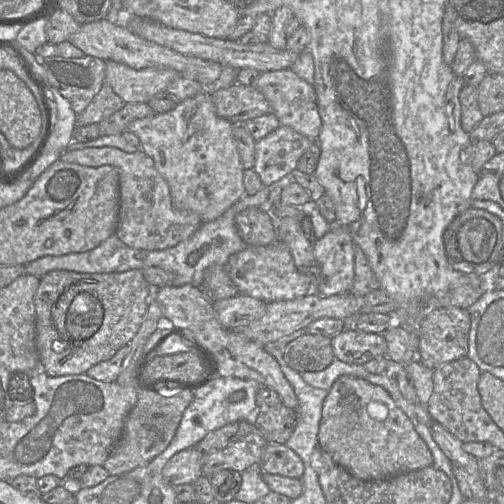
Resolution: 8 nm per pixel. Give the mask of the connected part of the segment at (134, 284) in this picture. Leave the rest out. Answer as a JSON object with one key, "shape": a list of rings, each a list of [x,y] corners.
{"shape":[[[68,270],[51,271],[40,278],[40,285],[34,298],[36,312],[36,346],[40,357],[40,366],[51,377],[78,375],[86,373],[91,367],[111,359],[119,349],[129,344],[144,321],[148,305],[153,298],[154,288],[146,281],[141,270],[129,270],[120,273],[78,273]]]}

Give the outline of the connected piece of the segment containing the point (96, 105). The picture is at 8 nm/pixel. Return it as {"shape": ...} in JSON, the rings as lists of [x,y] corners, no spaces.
{"shape":[[[104,82],[86,109],[77,114],[76,127],[99,123],[123,108],[125,104],[111,86]]]}

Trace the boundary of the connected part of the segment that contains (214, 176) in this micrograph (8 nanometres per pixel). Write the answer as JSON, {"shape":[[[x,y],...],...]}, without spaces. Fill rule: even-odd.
{"shape":[[[204,91],[180,101],[171,111],[132,121],[127,130],[137,135],[141,150],[153,159],[169,186],[173,205],[197,214],[207,223],[219,218],[246,194],[233,126],[217,115],[210,92]]]}

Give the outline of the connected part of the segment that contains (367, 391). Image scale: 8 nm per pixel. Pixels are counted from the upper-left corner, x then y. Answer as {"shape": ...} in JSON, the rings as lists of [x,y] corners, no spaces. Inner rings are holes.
{"shape":[[[339,377],[323,402],[318,447],[354,477],[379,481],[433,464],[431,451],[388,392],[369,381]]]}

